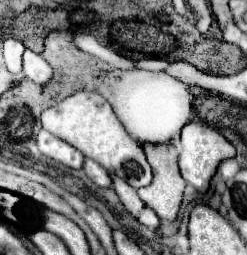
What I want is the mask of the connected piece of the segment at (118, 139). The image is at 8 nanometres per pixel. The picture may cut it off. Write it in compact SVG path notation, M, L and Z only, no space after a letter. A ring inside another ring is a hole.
M78 91L58 105L46 109L40 115L40 123L46 131L56 135L58 139L64 139L78 151L82 151L88 159L94 159L100 163L108 173L118 175L124 179L128 185L140 189L152 181L152 171L150 165L144 157L144 151L140 143L136 143L122 127L118 117L114 115L110 103L100 95L92 91Z

